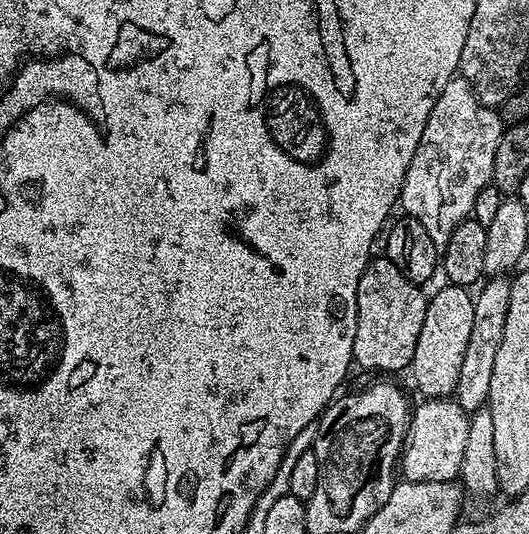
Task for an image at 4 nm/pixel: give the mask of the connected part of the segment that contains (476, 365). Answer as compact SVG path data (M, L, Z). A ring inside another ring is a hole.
M493 277L488 282L480 288L481 292L476 292L473 300L475 321L471 324L471 338L467 340L467 354L464 355L463 366L459 369L459 381L455 392L455 401L467 413L475 412L488 404L491 369L495 369L499 341L503 341L503 324L507 322L507 300L511 297L510 280L505 277Z

